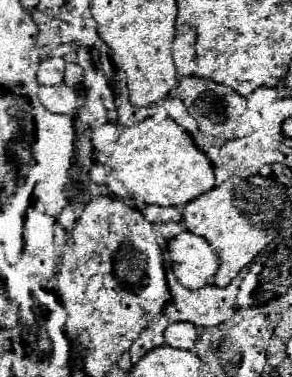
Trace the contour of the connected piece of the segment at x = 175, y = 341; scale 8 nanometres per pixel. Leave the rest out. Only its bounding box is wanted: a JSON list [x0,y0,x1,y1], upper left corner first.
[164,322,196,350]

